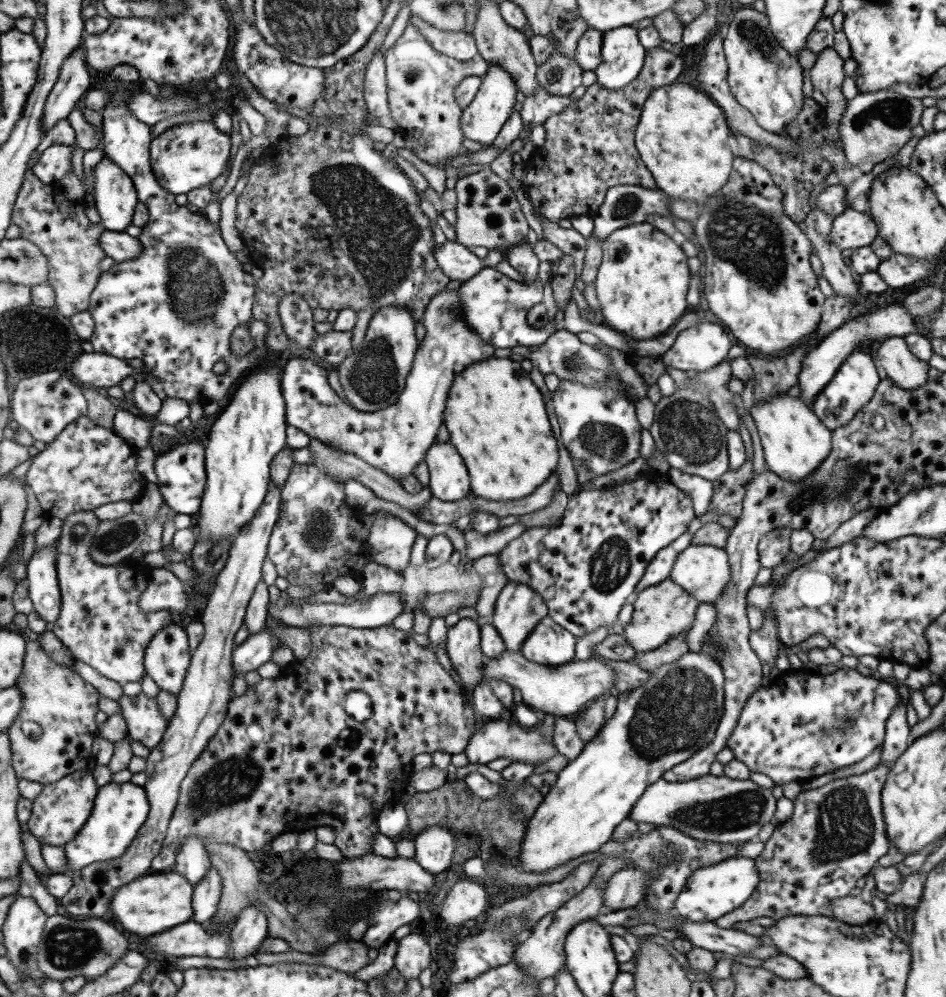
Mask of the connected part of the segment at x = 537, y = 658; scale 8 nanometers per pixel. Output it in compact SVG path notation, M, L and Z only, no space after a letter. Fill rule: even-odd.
M545 616L521 643L519 652L529 661L553 667L574 658L575 642L576 638L570 632Z

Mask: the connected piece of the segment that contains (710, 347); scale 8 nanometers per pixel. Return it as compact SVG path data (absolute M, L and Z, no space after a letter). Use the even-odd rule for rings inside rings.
M703 320L678 332L670 348L661 357L663 364L673 370L705 372L725 360L727 350L731 348L733 343L733 339L721 324Z

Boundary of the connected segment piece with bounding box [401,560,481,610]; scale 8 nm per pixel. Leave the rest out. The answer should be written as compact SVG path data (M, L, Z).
M448 560L437 566L427 568L424 563L410 565L401 573L403 586L401 591L405 594L405 607L412 610L417 602L416 596L424 590L425 595L441 592L456 592L459 597L477 595L480 592L481 581L474 567L469 568L469 573L458 565L452 565Z

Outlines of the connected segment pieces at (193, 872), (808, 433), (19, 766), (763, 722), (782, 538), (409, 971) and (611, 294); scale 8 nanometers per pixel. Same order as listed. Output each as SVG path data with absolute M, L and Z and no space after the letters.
M197 835L185 837L181 847L177 849L173 871L185 877L191 885L195 886L197 881L203 879L210 869L209 855L204 847L204 841Z
M777 393L753 401L748 413L756 426L767 470L781 479L803 481L829 454L831 431L799 397Z
M37 640L26 642L25 654L23 657L23 666L21 669L21 674L17 677L16 686L21 692L21 707L19 707L19 713L17 713L17 718L13 719L13 723L7 728L7 737L9 737L9 745L11 748L11 767L13 767L13 772L18 779L27 779L31 782L38 782L41 785L55 782L59 778L68 775L70 772L75 772L77 770L85 769L91 766L92 754L91 748L94 744L96 738L96 724L95 724L95 713L98 711L98 694L97 690L93 688L93 685L85 682L74 669L69 669L65 665L57 664L41 647Z
M839 667L833 674L805 676L801 672L783 674L773 686L759 687L743 704L737 724L733 728L726 748L733 751L733 758L745 764L753 772L761 772L782 786L785 782L807 779L829 774L833 769L853 766L864 759L884 740L886 720L897 703L906 701L905 692L878 678L863 676L855 669Z
M786 527L771 530L763 535L755 548L758 554L759 566L773 568L783 562L790 549L790 530Z
M410 932L397 943L393 968L404 980L415 979L423 969L428 968L429 962L428 940L420 933Z
M645 221L618 228L601 242L602 260L593 280L602 324L622 333L625 338L647 340L667 333L684 314L687 292L687 258L681 247L665 233Z

